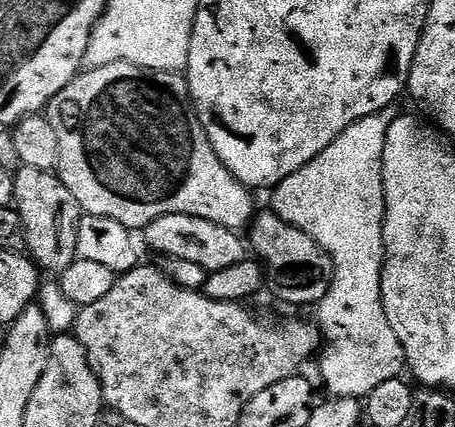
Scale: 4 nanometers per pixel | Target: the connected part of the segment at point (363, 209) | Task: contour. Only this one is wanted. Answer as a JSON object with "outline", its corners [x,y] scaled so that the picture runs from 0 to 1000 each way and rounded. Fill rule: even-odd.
{"outline":[[[851,255],[765,293],[765,302],[756,302],[756,311],[747,311],[721,349],[712,349],[712,358],[677,377],[668,396],[651,396],[642,415],[613,429],[598,447],[598,492],[633,527],[677,546],[677,555],[686,555],[686,564],[695,564],[695,574],[703,574],[703,583],[712,583],[734,614],[730,667],[695,712],[695,763],[712,796],[712,820],[703,831],[708,897],[716,904],[719,927],[738,934],[802,937],[818,911],[844,902],[844,892],[877,885],[892,859],[892,829],[879,808],[879,789],[862,780],[862,761],[853,761],[840,712],[840,621],[848,611],[840,562],[848,506],[840,370],[844,330],[866,272],[868,262]]]}

